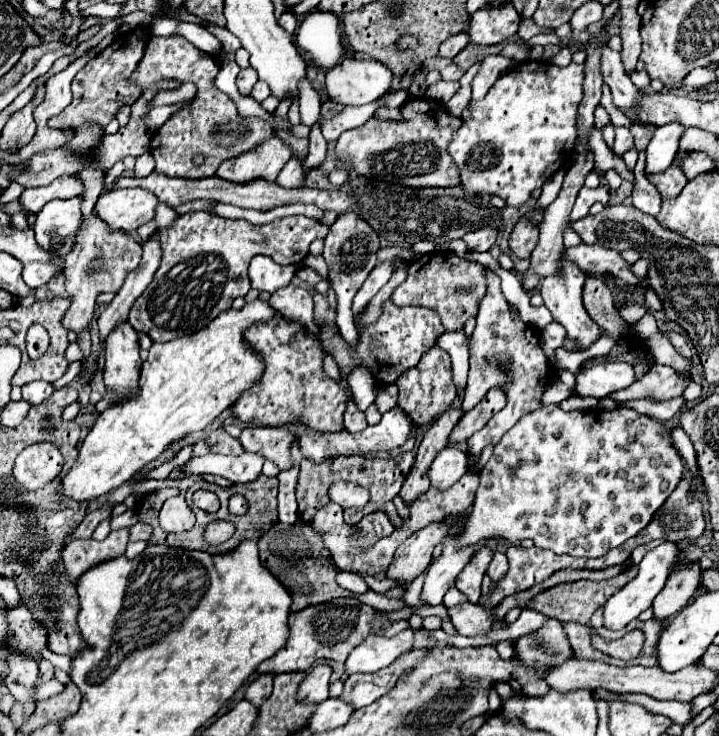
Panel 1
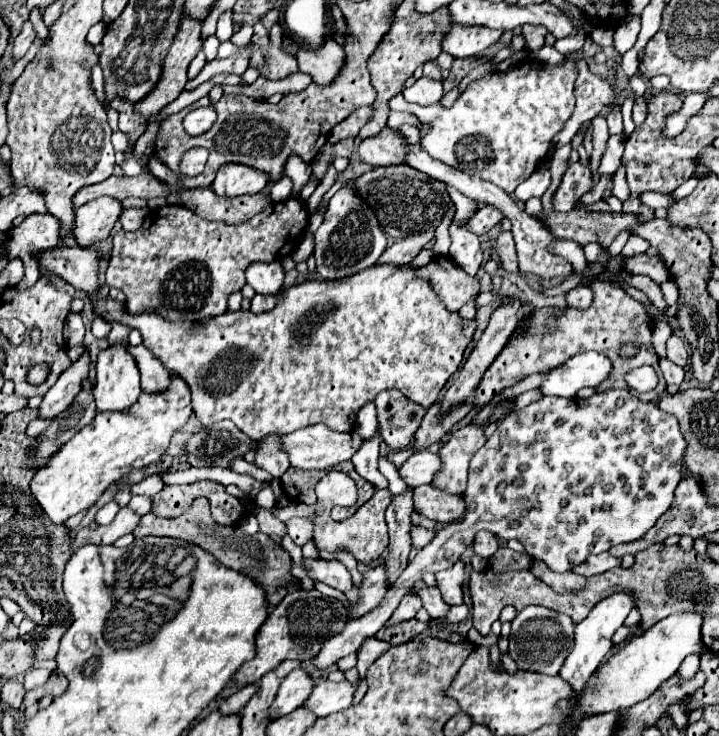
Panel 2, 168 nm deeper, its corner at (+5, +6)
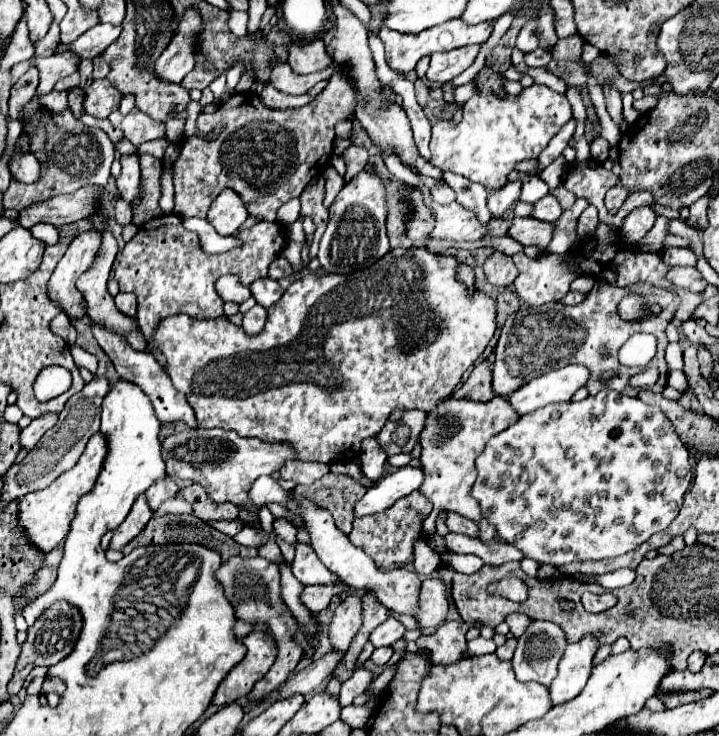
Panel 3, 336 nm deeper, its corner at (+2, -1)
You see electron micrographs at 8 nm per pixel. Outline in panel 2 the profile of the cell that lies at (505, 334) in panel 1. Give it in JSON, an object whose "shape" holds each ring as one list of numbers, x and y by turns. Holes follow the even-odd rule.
{"shape":[[455,221,449,227,449,235,451,235,451,249,449,255,469,273,469,275,477,275,477,271,483,265,483,249,479,243,479,237,469,233,467,229,461,227,463,221]]}

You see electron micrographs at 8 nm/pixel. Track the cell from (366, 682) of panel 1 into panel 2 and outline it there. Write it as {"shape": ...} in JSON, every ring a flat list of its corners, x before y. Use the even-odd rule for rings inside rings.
{"shape":[[347,679,333,683,333,681,319,681,307,699,305,707,309,707,317,717,327,717,331,713,343,711,353,703,355,691,359,689,361,679,357,683,351,683]]}

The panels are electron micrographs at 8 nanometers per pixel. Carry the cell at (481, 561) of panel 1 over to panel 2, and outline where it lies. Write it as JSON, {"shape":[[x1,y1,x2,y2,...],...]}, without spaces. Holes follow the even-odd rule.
{"shape":[[457,561,453,567,439,571,437,577,437,585,441,589,441,595,445,599,445,603,449,605,461,605,463,603,463,587,465,587,465,561]]}

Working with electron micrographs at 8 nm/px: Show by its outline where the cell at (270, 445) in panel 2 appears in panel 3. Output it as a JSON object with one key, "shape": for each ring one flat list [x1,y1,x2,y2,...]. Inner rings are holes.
{"shape":[[290,460,280,469,285,480,293,480,297,484,310,485,329,472,329,465,319,462]]}

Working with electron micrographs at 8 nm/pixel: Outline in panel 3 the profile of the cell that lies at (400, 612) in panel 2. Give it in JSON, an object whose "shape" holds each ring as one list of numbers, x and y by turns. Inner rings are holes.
{"shape":[[388,618,382,626,378,626,372,634,370,634,370,644,374,648,380,648,380,646,392,646,396,640,402,638,402,634,406,632,406,628,394,620,394,618]]}

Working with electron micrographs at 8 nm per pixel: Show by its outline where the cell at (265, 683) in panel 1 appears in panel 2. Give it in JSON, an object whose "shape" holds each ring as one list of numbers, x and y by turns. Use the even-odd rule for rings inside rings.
{"shape":[[257,683,241,687,237,693,233,693,227,701,223,701,223,703,219,705,219,711,223,711,225,715,227,715,227,713,239,713,239,711,247,705,247,701,251,699,251,695,255,695,257,689,259,689]]}

